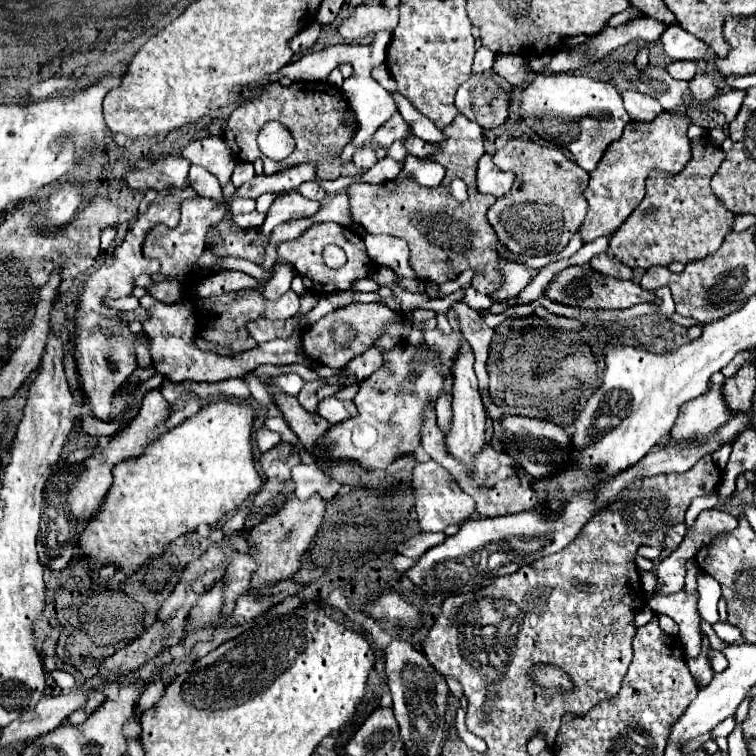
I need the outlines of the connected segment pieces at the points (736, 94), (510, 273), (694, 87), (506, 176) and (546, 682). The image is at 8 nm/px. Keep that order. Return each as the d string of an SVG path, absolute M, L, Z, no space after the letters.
M728 90L720 96L716 96L716 110L726 116L726 122L732 122L742 106L746 92L744 90Z
M506 262L502 266L502 276L504 276L504 284L500 284L500 288L496 292L492 292L492 300L500 302L500 300L508 300L508 298L514 298L520 294L520 290L524 286L530 284L530 280L538 274L538 270L534 268L528 268L520 262Z
M700 72L690 80L690 90L698 102L704 102L704 100L710 100L718 94L718 84L720 82L718 82L716 74Z
M484 154L478 162L478 190L484 194L494 194L494 196L504 196L514 182L516 176L512 176L512 172L504 172L500 168L496 168L496 164L492 162L490 154Z
M544 664L544 666L534 666L530 670L530 680L534 684L538 683L540 686L550 690L556 690L558 687L564 690L572 690L574 684L570 680L570 676L557 666Z

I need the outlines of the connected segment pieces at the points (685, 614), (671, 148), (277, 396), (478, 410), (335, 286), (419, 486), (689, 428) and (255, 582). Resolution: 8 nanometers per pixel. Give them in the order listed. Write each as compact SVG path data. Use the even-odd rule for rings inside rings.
M686 590L670 596L652 596L650 608L660 614L668 614L680 628L680 640L688 656L698 656L702 648L700 612L698 612L698 590L688 594Z
M662 112L652 122L628 122L620 140L612 142L604 152L598 168L590 174L588 190L584 192L590 208L582 224L582 240L592 242L598 236L612 234L634 212L646 196L646 178L652 170L678 174L690 160L690 140L686 136L692 124L688 114Z
M270 388L270 394L274 396L276 406L280 408L280 412L284 414L288 426L294 430L294 434L298 436L298 440L304 444L306 450L314 452L316 440L326 432L328 426L332 426L328 420L324 420L318 414L310 414L306 412L298 400L294 396L288 396L284 392L280 392L278 388Z
M460 336L460 348L454 360L454 390L452 390L454 402L452 402L452 410L454 410L454 420L452 420L452 430L446 436L446 444L448 444L448 452L452 456L456 456L460 462L470 464L472 456L482 450L484 446L484 424L486 424L486 408L482 404L480 392L478 392L478 380L474 374L474 352L472 346L468 344L468 340L464 336Z
M320 222L320 224L312 224L302 236L294 238L294 240L286 240L280 244L278 248L278 258L290 262L296 272L300 274L304 286L312 292L312 294L318 294L318 296L328 296L332 292L342 292L342 290L348 290L352 288L352 284L356 280L362 280L370 274L370 268L374 268L374 262L370 262L368 254L366 254L366 248L364 248L364 242L362 238L352 232L350 228L344 228L340 224L332 224L332 222ZM328 244L336 244L340 248L344 248L346 256L348 256L348 262L338 268L338 270L332 270L328 268L324 262L322 262L322 248L328 246Z
M432 459L416 464L412 473L412 492L416 498L418 522L424 532L440 532L450 524L462 524L476 510L476 502L464 490L460 490L460 486L450 478L450 474Z
M710 386L708 392L704 392L702 396L688 400L688 404L682 404L670 434L676 440L690 440L698 434L714 432L732 416L734 412L728 408L724 400L722 386Z
M314 494L308 500L290 498L276 514L272 514L268 520L264 520L262 524L254 526L248 532L248 542L256 546L254 560L258 568L252 572L250 580L256 592L260 592L266 584L276 584L280 580L292 578L292 574L300 566L300 556L306 552L318 526L322 524L322 516L324 516L324 500L320 498L320 494Z

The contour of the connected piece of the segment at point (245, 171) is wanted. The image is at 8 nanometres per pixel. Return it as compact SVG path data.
M238 162L234 168L234 174L232 174L232 184L236 188L240 188L244 182L248 182L252 178L254 178L254 166L248 162Z

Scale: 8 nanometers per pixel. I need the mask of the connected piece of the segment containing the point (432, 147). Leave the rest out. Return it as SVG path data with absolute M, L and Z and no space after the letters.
M410 136L406 140L406 150L412 154L412 156L420 156L420 158L426 158L430 154L434 154L438 150L438 144L436 142L426 142L422 138L416 138L416 136Z

